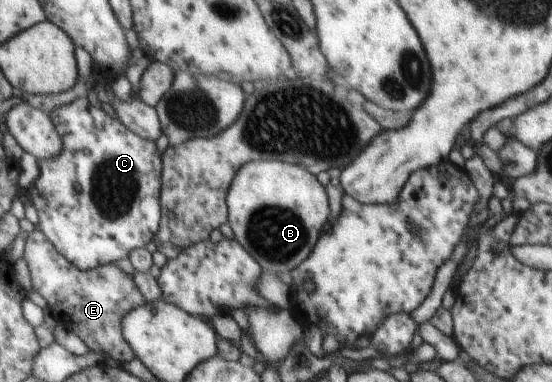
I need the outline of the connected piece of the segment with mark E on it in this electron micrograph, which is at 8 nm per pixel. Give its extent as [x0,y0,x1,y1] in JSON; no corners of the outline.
[24,225,144,364]

